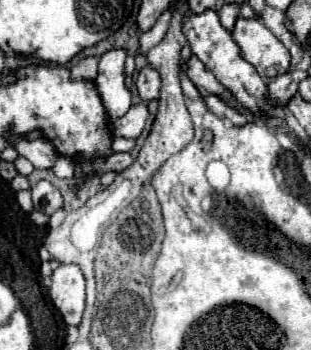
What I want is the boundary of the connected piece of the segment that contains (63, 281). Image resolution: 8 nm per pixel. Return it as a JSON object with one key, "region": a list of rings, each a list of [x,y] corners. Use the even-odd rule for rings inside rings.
{"region":[[[59,265],[53,271],[49,295],[67,325],[81,323],[85,309],[85,279],[77,265]]]}

